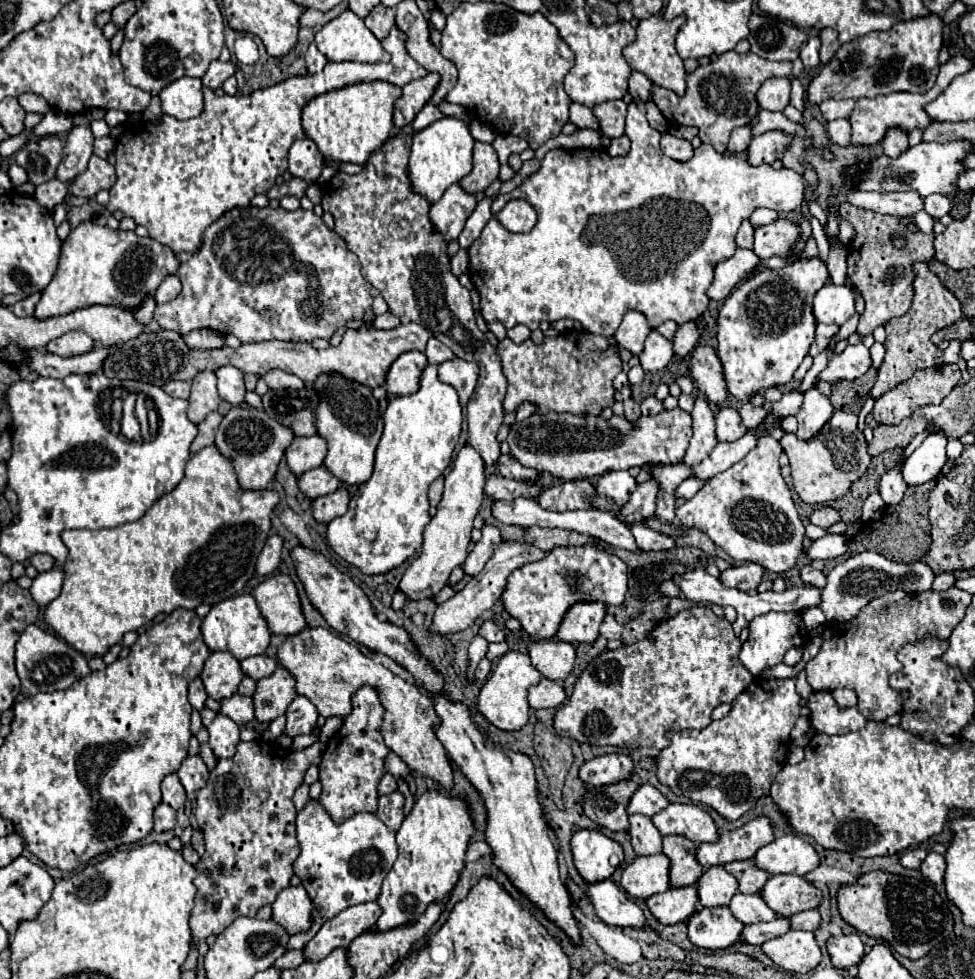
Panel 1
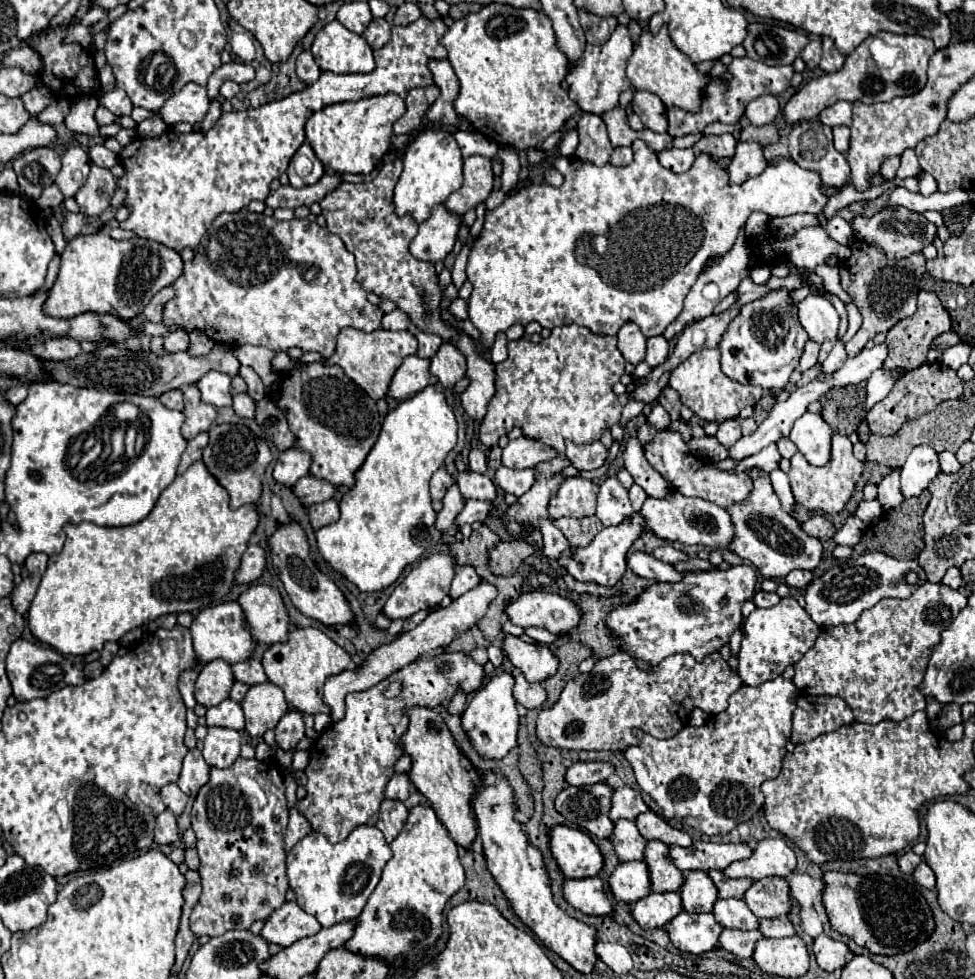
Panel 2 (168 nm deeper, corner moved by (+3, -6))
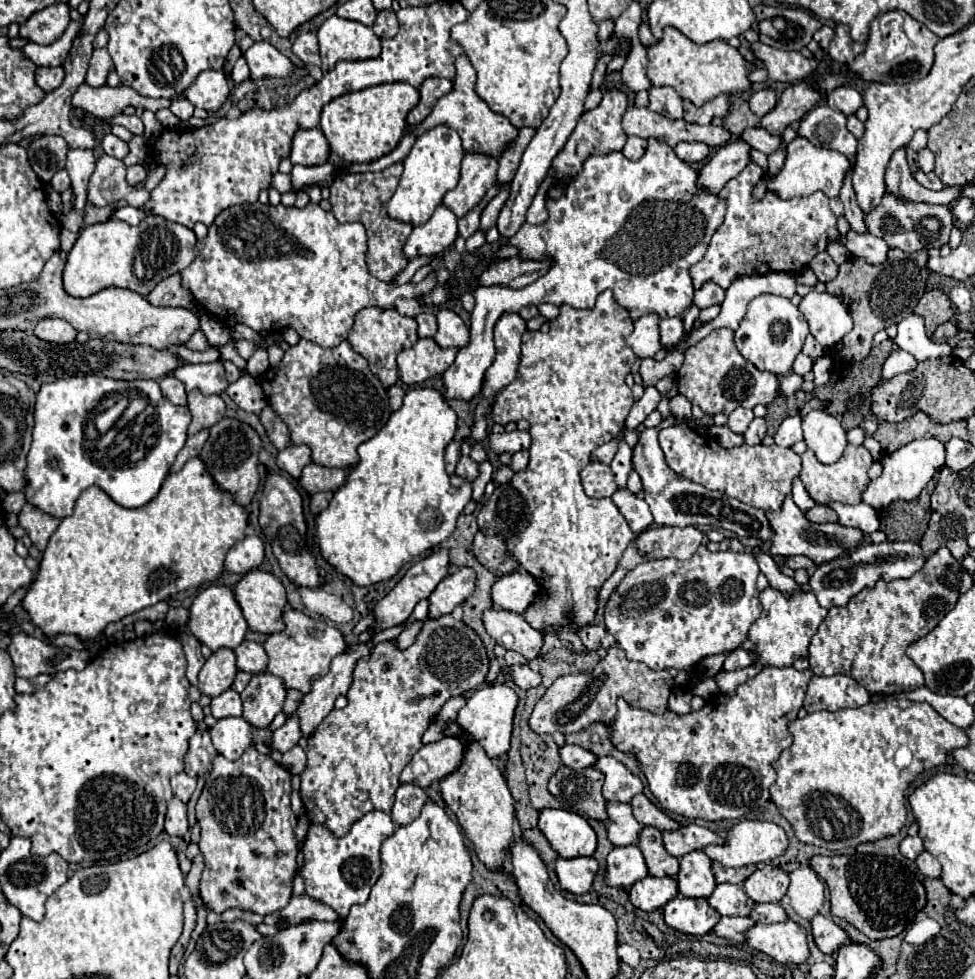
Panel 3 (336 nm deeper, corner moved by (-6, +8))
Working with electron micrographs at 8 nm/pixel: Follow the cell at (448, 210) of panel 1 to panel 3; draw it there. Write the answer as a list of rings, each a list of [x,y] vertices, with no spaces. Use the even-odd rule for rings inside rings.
[[[438,206],[426,224],[414,226],[404,244],[404,256],[414,260],[416,256],[436,256],[446,250],[458,236],[458,218],[446,208]]]

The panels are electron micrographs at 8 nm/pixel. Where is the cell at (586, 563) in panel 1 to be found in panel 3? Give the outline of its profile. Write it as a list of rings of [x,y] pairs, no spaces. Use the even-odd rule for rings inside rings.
[[[618,568],[618,570],[604,582],[604,586],[602,586],[602,590],[600,590],[600,598],[602,598],[602,600],[606,600],[606,598],[614,592],[614,588],[620,584],[620,580],[626,576],[626,572],[628,572],[628,570]]]

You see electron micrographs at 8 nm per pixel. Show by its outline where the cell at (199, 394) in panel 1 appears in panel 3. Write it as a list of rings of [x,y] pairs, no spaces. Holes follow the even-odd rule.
[[[192,390],[188,394],[188,410],[192,414],[192,422],[188,426],[188,436],[196,434],[204,428],[212,428],[226,414],[226,406],[220,396],[204,396],[198,390]]]

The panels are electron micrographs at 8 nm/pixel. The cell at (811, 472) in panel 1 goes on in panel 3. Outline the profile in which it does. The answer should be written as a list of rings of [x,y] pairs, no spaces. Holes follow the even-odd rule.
[[[848,444],[844,450],[844,456],[836,464],[822,464],[818,458],[806,450],[802,456],[802,472],[800,480],[810,494],[810,498],[816,504],[830,504],[830,502],[840,502],[840,504],[860,504],[862,502],[862,492],[868,488],[870,478],[868,478],[868,468],[874,462],[870,452],[864,446],[852,446]]]

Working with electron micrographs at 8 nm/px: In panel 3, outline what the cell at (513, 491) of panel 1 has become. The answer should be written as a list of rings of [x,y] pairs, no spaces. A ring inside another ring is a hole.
[[[462,456],[458,460],[458,466],[456,466],[454,474],[460,476],[460,478],[466,478],[468,482],[474,482],[474,478],[478,476],[478,464],[470,456]]]

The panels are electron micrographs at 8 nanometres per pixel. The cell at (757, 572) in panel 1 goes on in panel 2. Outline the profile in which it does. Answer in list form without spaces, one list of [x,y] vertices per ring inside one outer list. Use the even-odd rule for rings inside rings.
[[[751,566],[691,572],[685,574],[683,582],[653,584],[633,604],[615,608],[607,616],[607,626],[623,642],[621,648],[633,654],[643,670],[675,652],[689,652],[693,658],[703,660],[727,644],[733,630],[739,628],[741,606],[753,598],[755,584],[757,574]]]

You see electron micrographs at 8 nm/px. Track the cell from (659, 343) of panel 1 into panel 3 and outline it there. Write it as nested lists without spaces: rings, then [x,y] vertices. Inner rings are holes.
[[[674,316],[674,318],[664,318],[660,322],[660,340],[662,340],[662,346],[674,346],[680,342],[684,334],[684,322],[680,316]]]

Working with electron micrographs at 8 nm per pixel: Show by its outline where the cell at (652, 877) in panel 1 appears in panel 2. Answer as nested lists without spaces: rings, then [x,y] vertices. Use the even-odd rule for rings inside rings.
[[[621,862],[609,878],[611,892],[617,900],[635,904],[651,894],[651,878],[647,862]]]

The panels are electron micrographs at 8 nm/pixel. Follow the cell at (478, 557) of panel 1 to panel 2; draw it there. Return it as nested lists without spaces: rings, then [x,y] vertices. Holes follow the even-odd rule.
[[[471,564],[457,566],[455,578],[453,578],[453,584],[451,584],[451,598],[459,598],[461,594],[475,588],[479,582],[481,582],[481,578],[477,576],[477,572],[475,572],[475,568]]]

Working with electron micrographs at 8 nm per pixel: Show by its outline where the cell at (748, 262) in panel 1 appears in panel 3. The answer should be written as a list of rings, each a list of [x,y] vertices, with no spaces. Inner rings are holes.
[[[704,284],[696,294],[694,294],[694,304],[698,308],[710,308],[714,304],[722,304],[724,292],[716,284]]]

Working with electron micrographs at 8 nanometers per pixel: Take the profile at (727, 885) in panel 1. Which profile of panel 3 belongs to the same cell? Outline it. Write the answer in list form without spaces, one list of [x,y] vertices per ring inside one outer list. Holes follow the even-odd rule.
[[[702,850],[684,854],[680,858],[680,870],[676,874],[678,892],[688,898],[708,898],[716,888],[710,864],[710,858]]]

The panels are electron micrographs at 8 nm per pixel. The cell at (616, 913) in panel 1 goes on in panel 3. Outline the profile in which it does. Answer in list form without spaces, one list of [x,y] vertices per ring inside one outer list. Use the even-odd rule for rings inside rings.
[[[588,856],[556,860],[556,876],[558,876],[560,888],[572,894],[590,892],[596,872],[598,872],[598,862]]]

